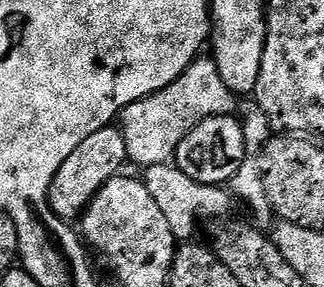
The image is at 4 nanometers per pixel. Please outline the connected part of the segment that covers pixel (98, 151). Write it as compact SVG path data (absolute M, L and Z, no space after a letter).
M112 124L101 128L101 132L93 132L93 136L87 137L69 155L69 160L65 160L65 164L61 164L57 176L53 176L49 195L51 210L59 218L78 219L93 200L93 196L97 196L97 192L101 192L101 188L105 188L105 184L110 178L120 177L122 170L119 169L123 165L126 167L128 162L125 136L118 125Z

